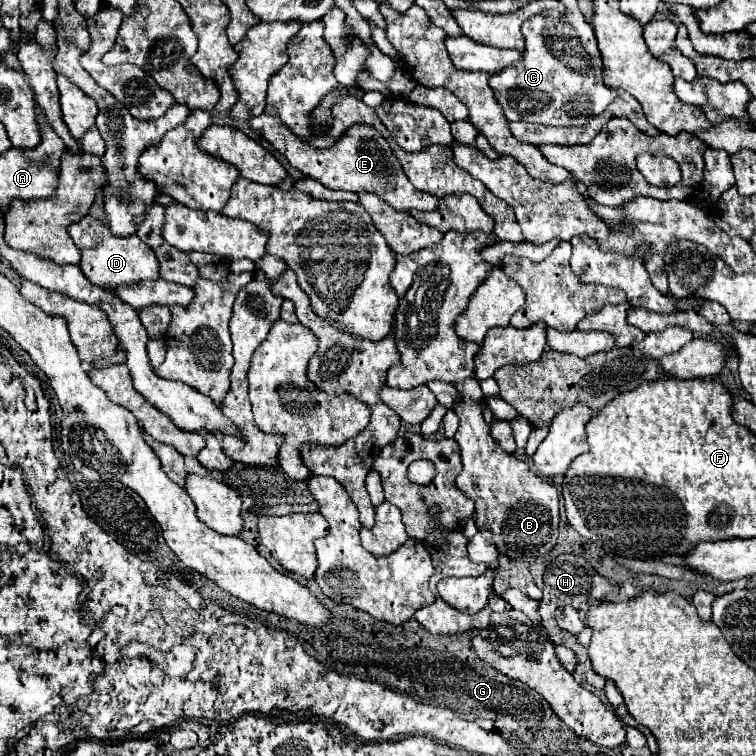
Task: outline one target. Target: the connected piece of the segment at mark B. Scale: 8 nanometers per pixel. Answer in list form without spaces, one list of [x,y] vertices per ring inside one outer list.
[[[474,375],[468,377],[468,381],[454,383],[454,387],[458,389],[454,413],[460,417],[460,427],[454,439],[464,463],[456,485],[476,503],[476,527],[480,531],[490,529],[500,555],[506,555],[508,559],[538,557],[550,551],[558,537],[556,487],[548,479],[536,475],[526,461],[502,451],[502,447],[492,439],[490,425],[494,423],[494,413],[484,405],[484,393]]]

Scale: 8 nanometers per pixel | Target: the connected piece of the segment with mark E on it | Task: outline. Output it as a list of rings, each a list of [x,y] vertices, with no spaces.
[[[264,113],[260,117],[250,119],[250,129],[270,141],[276,151],[280,151],[286,161],[298,169],[302,175],[320,181],[326,189],[342,189],[342,191],[370,191],[376,193],[380,199],[384,199],[388,205],[400,211],[420,209],[420,211],[432,211],[436,209],[438,201],[436,197],[428,197],[428,193],[420,193],[404,175],[400,161],[396,161],[396,155],[390,149],[390,143],[368,123],[356,123],[346,133],[342,133],[340,141],[336,141],[328,149],[316,149],[308,145],[306,141],[300,141],[298,135],[294,135],[278,115]]]

